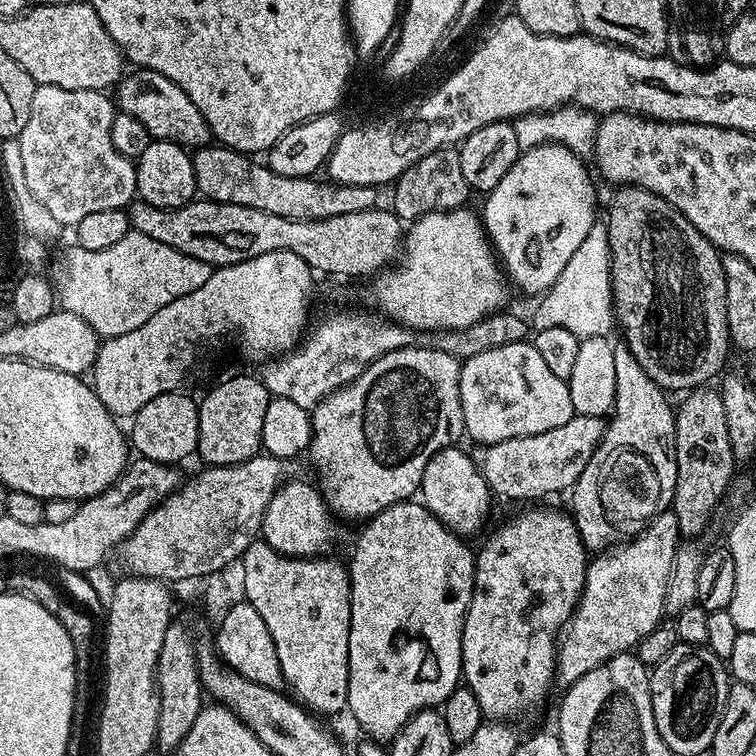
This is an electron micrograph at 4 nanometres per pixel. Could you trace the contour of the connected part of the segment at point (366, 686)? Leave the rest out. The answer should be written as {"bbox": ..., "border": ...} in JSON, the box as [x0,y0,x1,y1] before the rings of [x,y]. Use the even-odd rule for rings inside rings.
{"bbox":[348,502,476,742],"border":[[[405,502],[395,504],[378,515],[372,517],[363,525],[364,528],[356,536],[352,544],[352,564],[348,568],[350,578],[350,658],[348,659],[348,707],[354,719],[360,723],[365,737],[377,742],[390,742],[410,722],[414,714],[424,712],[428,708],[443,705],[444,699],[449,696],[461,683],[462,673],[460,659],[462,658],[462,630],[466,610],[470,606],[472,592],[476,588],[476,558],[473,549],[468,549],[463,539],[455,536],[437,516],[420,502]]]}

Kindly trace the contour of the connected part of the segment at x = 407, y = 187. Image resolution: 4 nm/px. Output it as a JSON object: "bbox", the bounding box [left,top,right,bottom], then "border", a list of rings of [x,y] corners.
{"bbox":[393,147,472,222],"border":[[[457,147],[439,148],[410,166],[393,183],[393,212],[404,222],[411,222],[430,212],[448,211],[463,207],[472,191],[463,177],[461,156]]]}

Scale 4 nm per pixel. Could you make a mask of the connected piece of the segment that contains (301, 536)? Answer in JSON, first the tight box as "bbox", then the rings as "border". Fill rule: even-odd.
{"bbox":[262,480,334,556],"border":[[[291,480],[281,484],[274,498],[270,498],[270,506],[266,506],[264,515],[262,538],[284,556],[308,556],[313,553],[312,544],[331,542],[334,517],[315,483],[303,484],[300,480]]]}

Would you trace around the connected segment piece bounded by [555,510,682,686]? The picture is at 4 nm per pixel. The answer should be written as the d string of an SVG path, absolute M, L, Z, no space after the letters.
M661 510L640 535L631 537L607 554L597 555L589 563L580 601L576 603L571 620L564 625L564 631L558 637L555 678L557 685L567 686L578 682L582 674L590 674L590 670L602 666L610 658L635 649L640 640L646 638L646 634L650 634L650 630L654 630L662 623L665 619L666 582L674 566L674 554L681 543L678 518L670 510Z

